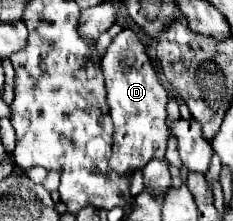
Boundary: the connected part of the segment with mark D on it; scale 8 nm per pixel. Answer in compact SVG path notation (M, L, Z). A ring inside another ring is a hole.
M122 30L112 40L106 56L102 58L102 72L106 80L110 118L114 122L114 154L110 158L110 168L118 174L134 174L154 158L164 160L170 136L166 126L168 92L160 84L158 74L134 30Z

